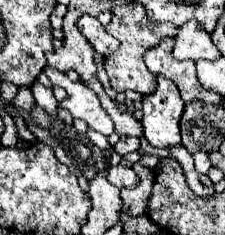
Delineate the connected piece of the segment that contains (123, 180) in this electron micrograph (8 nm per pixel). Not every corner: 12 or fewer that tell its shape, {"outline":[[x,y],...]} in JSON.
{"outline":[[122,165],[110,167],[108,181],[118,189],[138,185],[136,173]]}

